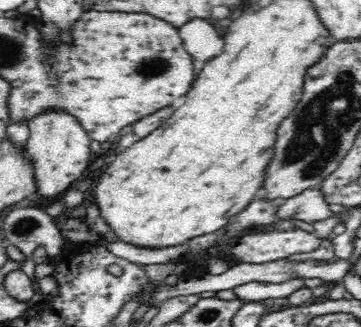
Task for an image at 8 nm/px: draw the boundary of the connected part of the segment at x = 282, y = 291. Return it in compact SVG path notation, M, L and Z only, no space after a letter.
M296 277L296 279L284 281L284 283L243 283L242 285L233 287L232 291L238 299L253 302L270 298L287 298L294 291L302 289L302 287L305 287L304 279Z

